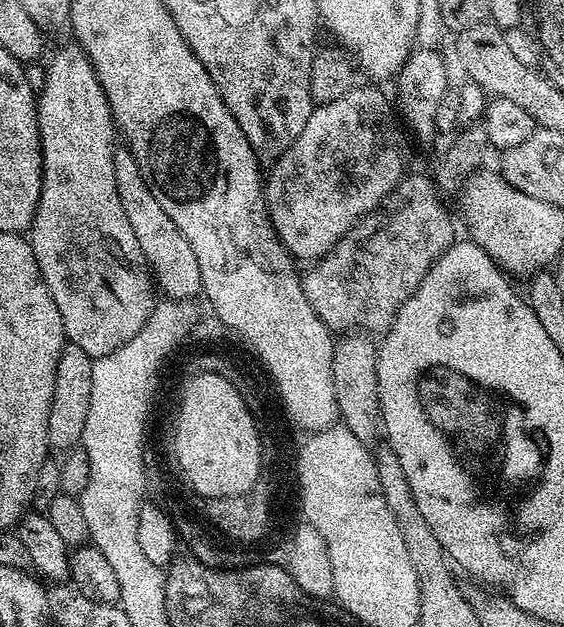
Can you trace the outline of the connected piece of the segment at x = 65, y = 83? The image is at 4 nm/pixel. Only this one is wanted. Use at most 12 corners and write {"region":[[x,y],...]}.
{"region":[[81,46],[36,102],[27,240],[68,344],[139,335],[155,282],[119,203],[115,126]]}

